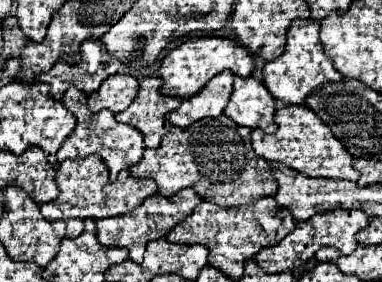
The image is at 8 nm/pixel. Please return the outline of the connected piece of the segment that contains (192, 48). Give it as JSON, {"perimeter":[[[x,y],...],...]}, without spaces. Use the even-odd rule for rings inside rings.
{"perimeter":[[[205,36],[205,38],[189,38],[175,50],[171,50],[159,68],[159,78],[163,78],[161,92],[165,96],[177,96],[181,100],[187,100],[203,90],[203,86],[219,72],[231,70],[233,74],[247,78],[253,72],[253,56],[239,44],[235,44],[229,38],[219,36]]]}

